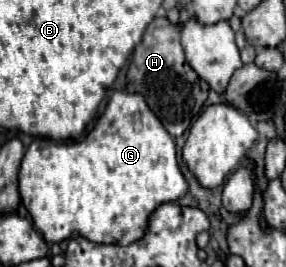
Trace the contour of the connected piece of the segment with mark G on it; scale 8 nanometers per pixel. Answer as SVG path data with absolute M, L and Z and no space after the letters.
M119 90L111 94L105 112L83 140L55 142L49 138L35 138L23 156L18 182L21 202L47 242L61 242L71 234L81 234L95 244L127 246L143 236L147 220L159 204L175 202L187 194L187 182L177 164L173 138L149 110L143 96Z

